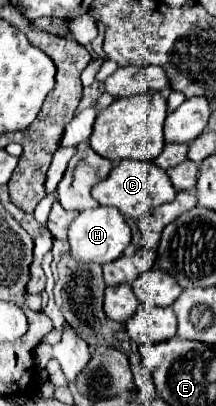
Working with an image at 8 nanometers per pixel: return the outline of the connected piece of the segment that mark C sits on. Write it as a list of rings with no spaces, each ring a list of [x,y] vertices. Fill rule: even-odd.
[[[120,160],[106,180],[96,184],[92,188],[92,196],[102,206],[116,206],[124,216],[138,218],[140,214],[146,214],[148,210],[170,202],[176,196],[174,186],[170,184],[170,178],[166,170],[160,170],[154,162],[140,162],[140,160]]]

